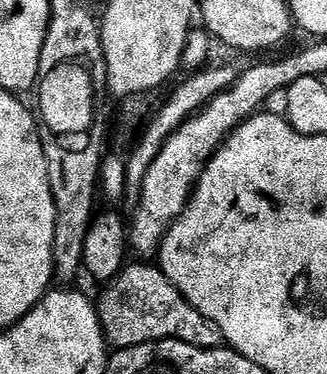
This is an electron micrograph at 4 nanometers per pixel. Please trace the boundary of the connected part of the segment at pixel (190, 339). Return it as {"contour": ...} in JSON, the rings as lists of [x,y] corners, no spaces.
{"contour":[[[151,263],[128,264],[97,297],[97,314],[103,335],[115,349],[128,349],[150,341],[180,341],[202,349],[217,349],[224,344],[217,331],[197,307],[193,307],[169,283],[163,270]]]}

